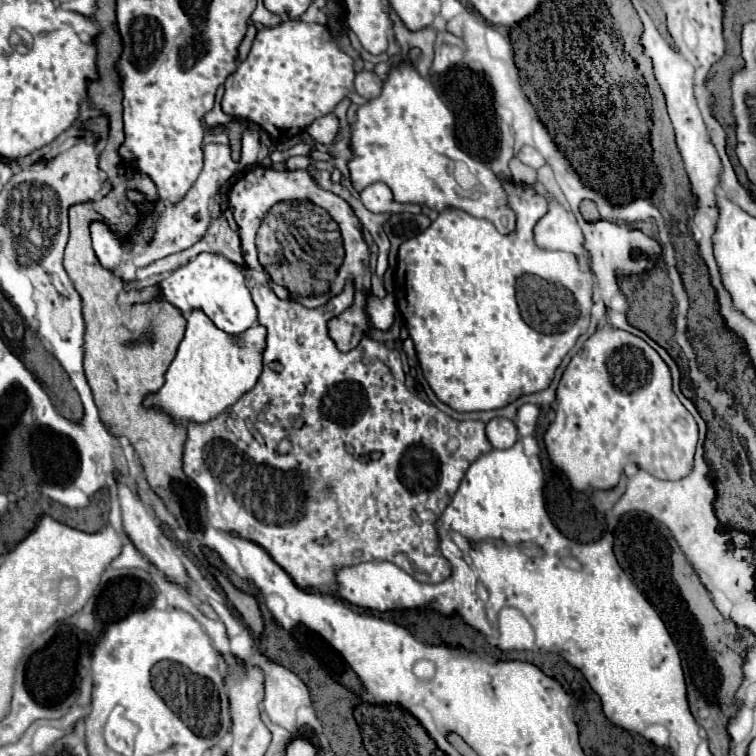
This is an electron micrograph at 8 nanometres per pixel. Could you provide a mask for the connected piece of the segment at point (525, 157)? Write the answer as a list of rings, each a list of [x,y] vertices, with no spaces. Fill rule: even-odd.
[[[522,147],[522,149],[518,151],[518,159],[520,159],[522,163],[530,165],[530,167],[536,167],[536,169],[544,163],[544,161],[540,159],[538,151],[536,151],[536,149],[532,149],[532,147]]]

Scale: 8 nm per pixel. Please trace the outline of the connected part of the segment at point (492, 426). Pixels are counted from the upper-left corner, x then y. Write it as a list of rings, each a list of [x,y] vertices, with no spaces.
[[[496,417],[496,419],[486,423],[486,437],[492,443],[492,447],[506,449],[518,441],[518,431],[510,419]]]

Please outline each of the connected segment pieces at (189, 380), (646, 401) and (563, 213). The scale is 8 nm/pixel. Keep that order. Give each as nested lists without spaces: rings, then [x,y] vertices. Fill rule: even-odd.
[[[192,311],[190,319],[186,319],[186,321],[188,321],[188,325],[186,325],[184,339],[178,347],[174,361],[170,363],[170,367],[164,375],[164,379],[166,379],[164,385],[156,393],[148,393],[144,397],[144,407],[158,407],[178,425],[212,421],[224,409],[232,407],[244,393],[248,393],[256,385],[256,381],[262,373],[262,351],[264,351],[264,343],[266,343],[266,329],[262,325],[250,327],[246,333],[242,333],[236,339],[236,337],[230,337],[224,331],[220,331],[202,311]]]
[[[610,325],[598,329],[584,343],[584,349],[576,357],[572,357],[570,365],[566,367],[560,379],[556,397],[558,397],[556,419],[544,435],[544,443],[552,463],[568,475],[570,485],[576,491],[584,491],[588,487],[592,489],[614,487],[620,475],[624,473],[626,461],[632,461],[628,447],[636,447],[636,465],[644,467],[646,471],[658,477],[680,479],[690,473],[692,457],[698,443],[696,423],[672,393],[670,371],[666,363],[640,337],[634,337]]]
[[[548,197],[548,211],[534,227],[534,243],[540,249],[560,249],[588,257],[582,241],[582,231],[572,213],[566,211],[554,197]]]

